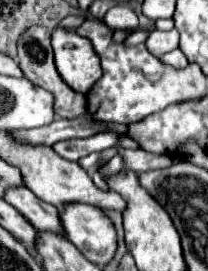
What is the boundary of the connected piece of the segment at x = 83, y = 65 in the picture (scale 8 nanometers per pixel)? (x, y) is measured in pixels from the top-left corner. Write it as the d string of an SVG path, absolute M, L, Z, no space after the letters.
M54 29L52 49L58 73L74 91L88 93L102 77L100 57L96 55L92 43L88 43L82 35L66 29Z

